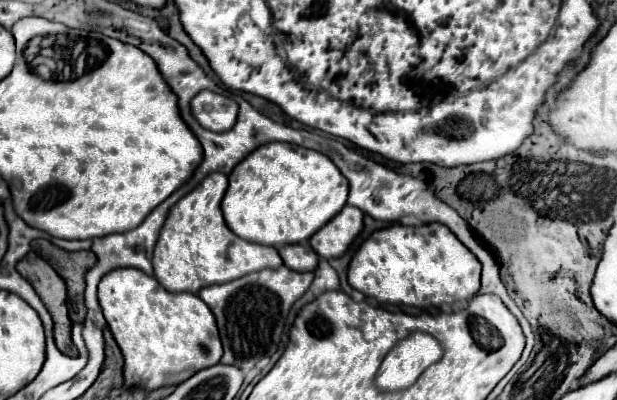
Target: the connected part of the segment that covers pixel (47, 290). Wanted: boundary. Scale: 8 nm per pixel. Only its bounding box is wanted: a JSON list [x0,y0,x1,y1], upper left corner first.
[16,251,78,355]

